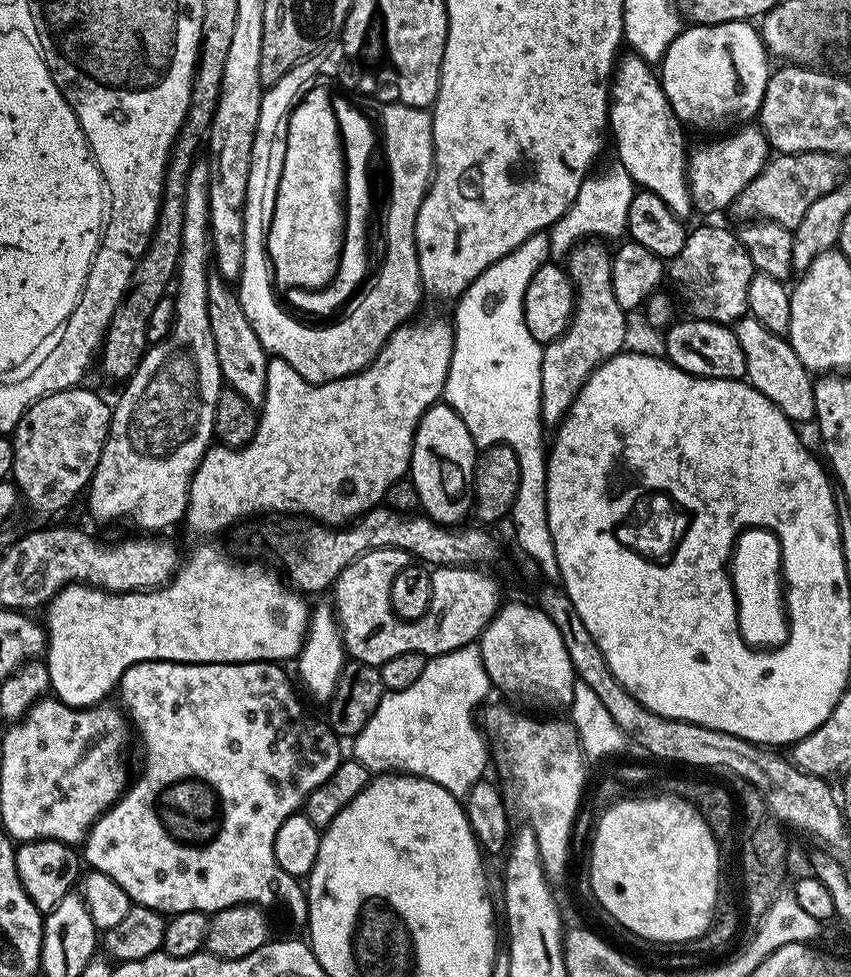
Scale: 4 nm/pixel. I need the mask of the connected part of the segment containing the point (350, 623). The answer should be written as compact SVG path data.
M401 548L370 550L354 558L354 562L350 562L350 566L346 566L342 574L338 574L335 584L330 589L332 595L330 604L335 611L336 622L340 626L344 651L351 659L379 666L390 658L395 658L397 654L417 652L426 657L436 656L436 648L440 648L440 628L436 628L436 608L428 608L427 614L417 620L401 620L390 602L390 586L394 586L394 578L398 578L398 574L403 568L408 567L409 563L409 553L403 552Z

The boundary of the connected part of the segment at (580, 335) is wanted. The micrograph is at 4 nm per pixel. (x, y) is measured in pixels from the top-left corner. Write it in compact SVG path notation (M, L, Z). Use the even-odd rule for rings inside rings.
M585 239L573 245L566 257L566 271L572 279L576 303L572 317L568 319L567 330L557 340L543 345L540 418L548 430L560 427L590 374L619 352L625 351L623 338L626 335L627 315L624 308L618 306L618 298L614 298L612 252L603 246L599 239Z

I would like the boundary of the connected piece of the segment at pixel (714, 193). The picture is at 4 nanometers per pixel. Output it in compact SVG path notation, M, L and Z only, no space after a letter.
M749 122L733 131L731 134L721 135L719 138L712 138L709 144L700 144L688 153L688 193L692 195L692 203L697 209L704 212L720 212L731 209L736 201L736 196L758 178L758 174L764 169L764 165L770 159L770 145L764 136L763 128L755 123Z

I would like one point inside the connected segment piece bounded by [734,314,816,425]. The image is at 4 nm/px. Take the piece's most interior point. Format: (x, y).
(773, 368)

